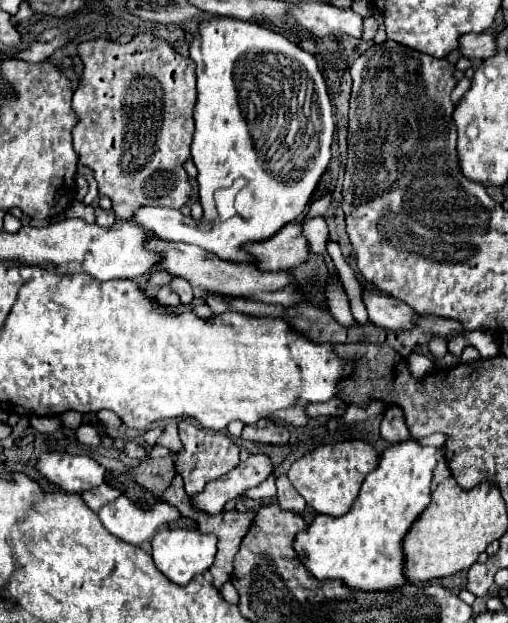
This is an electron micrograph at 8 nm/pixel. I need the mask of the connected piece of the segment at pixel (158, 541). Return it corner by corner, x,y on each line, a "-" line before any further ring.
177,528
177,530
159,530
153,536
153,560
155,566
177,586
185,586
191,582
193,576
203,574
211,568
213,560
215,560
215,536
213,534
201,534
199,530
185,530
185,528

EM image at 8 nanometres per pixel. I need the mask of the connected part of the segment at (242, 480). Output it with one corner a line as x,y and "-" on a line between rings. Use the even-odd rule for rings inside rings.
255,454
233,468
223,478
209,482
203,492
193,496
193,506
207,514
219,514
227,500
241,498
249,488
259,486
273,474
273,464
269,456

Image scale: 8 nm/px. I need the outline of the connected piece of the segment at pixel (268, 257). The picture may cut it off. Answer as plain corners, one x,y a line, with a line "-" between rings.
287,224
269,240
245,244
243,250
255,260
253,264
261,272
291,270
291,268
299,266
301,262
305,262
309,256
307,242
301,234
299,224

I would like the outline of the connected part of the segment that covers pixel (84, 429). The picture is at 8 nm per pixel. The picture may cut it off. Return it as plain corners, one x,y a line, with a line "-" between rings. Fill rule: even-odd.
79,426
77,428
77,440
81,444
91,446
91,448
99,448
101,446
101,436
97,434
97,430
93,426

